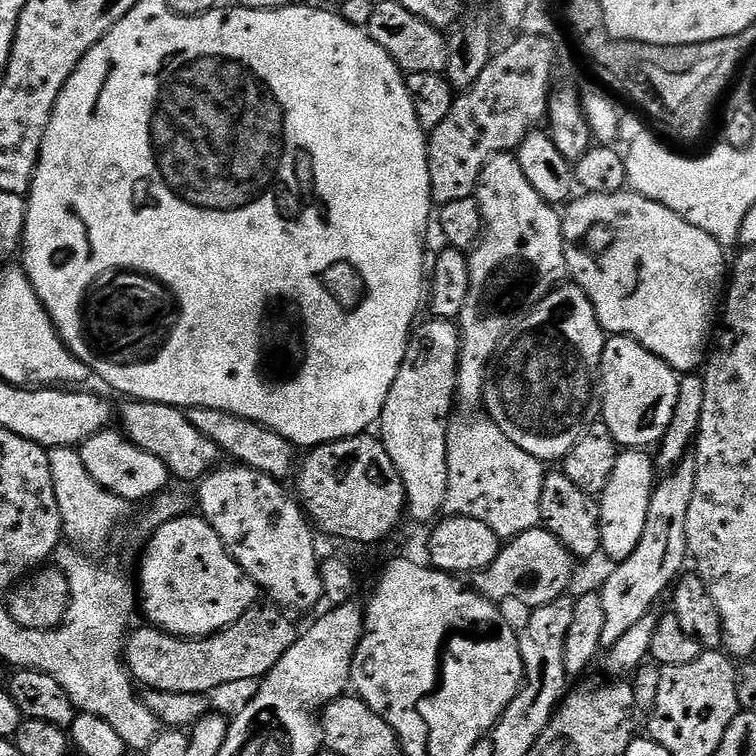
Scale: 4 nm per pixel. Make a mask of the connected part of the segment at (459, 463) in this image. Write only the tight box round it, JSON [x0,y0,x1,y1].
[444,418,546,542]

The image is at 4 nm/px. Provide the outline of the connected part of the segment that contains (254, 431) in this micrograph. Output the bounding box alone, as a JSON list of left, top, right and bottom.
[186,408,298,482]

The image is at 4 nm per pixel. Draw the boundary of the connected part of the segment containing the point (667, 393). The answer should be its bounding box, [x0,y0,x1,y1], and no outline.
[598,335,680,450]

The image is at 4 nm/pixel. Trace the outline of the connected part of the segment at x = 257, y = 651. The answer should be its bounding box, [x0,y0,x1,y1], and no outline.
[126,606,298,696]

